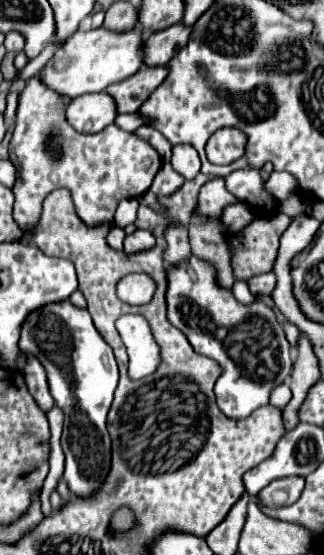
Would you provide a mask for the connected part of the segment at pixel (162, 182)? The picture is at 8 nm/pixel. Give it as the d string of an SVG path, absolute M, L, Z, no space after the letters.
M166 163L166 165L158 171L158 175L156 175L154 183L152 183L152 193L156 193L158 197L170 195L170 193L174 193L182 183L184 183L184 177L182 177L180 173L176 173L176 171L170 167L170 163Z

